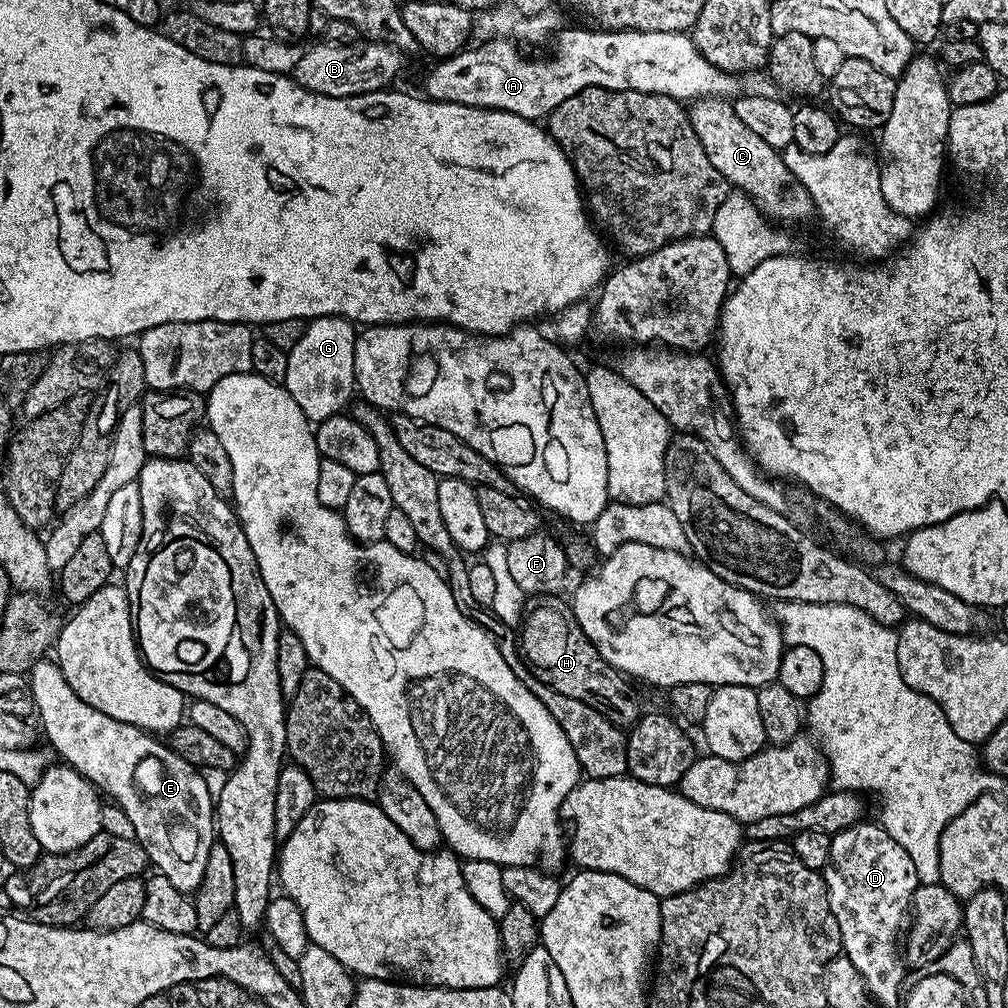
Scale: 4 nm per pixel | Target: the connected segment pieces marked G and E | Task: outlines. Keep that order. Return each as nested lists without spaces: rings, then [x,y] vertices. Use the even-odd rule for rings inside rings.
[[[319,316],[317,320],[307,321],[298,346],[289,350],[283,386],[290,398],[298,402],[298,410],[306,414],[308,421],[319,422],[341,415],[349,407],[352,392],[354,396],[357,391],[354,370],[357,335],[357,325],[352,321],[343,320],[341,316]]]
[[[55,659],[36,661],[30,673],[30,681],[35,715],[40,716],[44,736],[52,743],[53,750],[64,759],[61,761],[67,767],[74,768],[78,775],[86,777],[109,801],[123,810],[130,822],[134,822],[136,839],[146,850],[154,868],[156,864],[155,871],[166,877],[174,890],[185,894],[195,893],[196,887],[202,882],[202,874],[206,874],[206,858],[210,858],[210,846],[218,840],[214,792],[213,789],[212,792],[208,789],[208,784],[204,781],[205,773],[173,752],[167,743],[159,744],[155,735],[133,724],[118,722],[118,718],[110,718],[110,714],[102,714],[102,710],[94,710],[94,706],[82,702],[82,698],[78,698],[78,694],[70,690]]]

